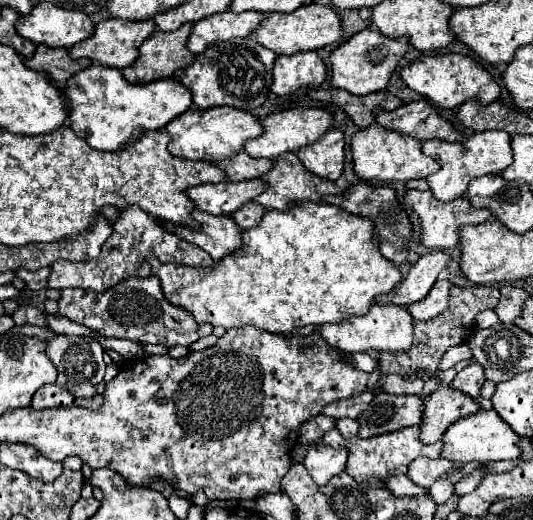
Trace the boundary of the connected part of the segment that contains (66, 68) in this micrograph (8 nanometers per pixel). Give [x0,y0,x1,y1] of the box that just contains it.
[23,46,91,88]

